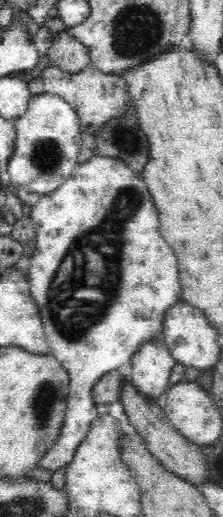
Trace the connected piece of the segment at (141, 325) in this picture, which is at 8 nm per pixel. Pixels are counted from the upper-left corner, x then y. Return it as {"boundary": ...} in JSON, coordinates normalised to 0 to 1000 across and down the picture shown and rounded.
{"boundary":[[[422,298],[395,313],[350,317],[336,329],[327,329],[318,342],[274,356],[274,360],[260,360],[256,368],[242,368],[229,375],[188,379],[166,389],[130,418],[161,445],[161,487],[135,499],[139,515],[126,528],[130,559],[143,561],[148,578],[166,582],[224,685],[238,685],[238,691],[287,708],[309,727],[309,758],[296,768],[296,791],[274,822],[274,836],[256,841],[251,853],[211,867],[161,894],[161,901],[175,901],[193,913],[247,917],[247,913],[300,905],[327,894],[327,886],[336,886],[336,876],[345,874],[345,863],[359,863],[363,855],[381,851],[417,810],[448,803],[439,799],[444,785],[426,781],[413,768],[417,747],[435,743],[435,735],[466,723],[525,716],[543,704],[587,702],[596,685],[650,662],[735,662],[731,623],[740,619],[740,605],[812,580],[812,549],[803,549],[803,522],[794,522],[794,511],[785,511],[785,491],[776,491],[776,484],[749,476],[749,468],[713,453],[704,406],[695,406],[686,383],[677,383],[677,375],[659,368],[659,356],[632,344],[632,337],[587,331],[529,306]]]}

